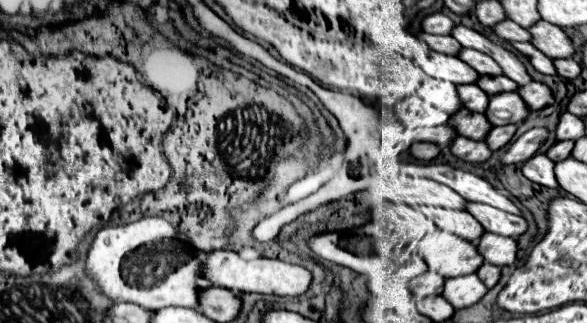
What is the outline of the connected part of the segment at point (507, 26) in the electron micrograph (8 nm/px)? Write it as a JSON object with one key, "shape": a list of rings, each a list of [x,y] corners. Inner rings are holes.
{"shape":[[[502,21],[502,23],[494,25],[494,33],[508,41],[530,41],[532,39],[528,29],[520,27],[518,23],[512,23],[512,21]]]}

